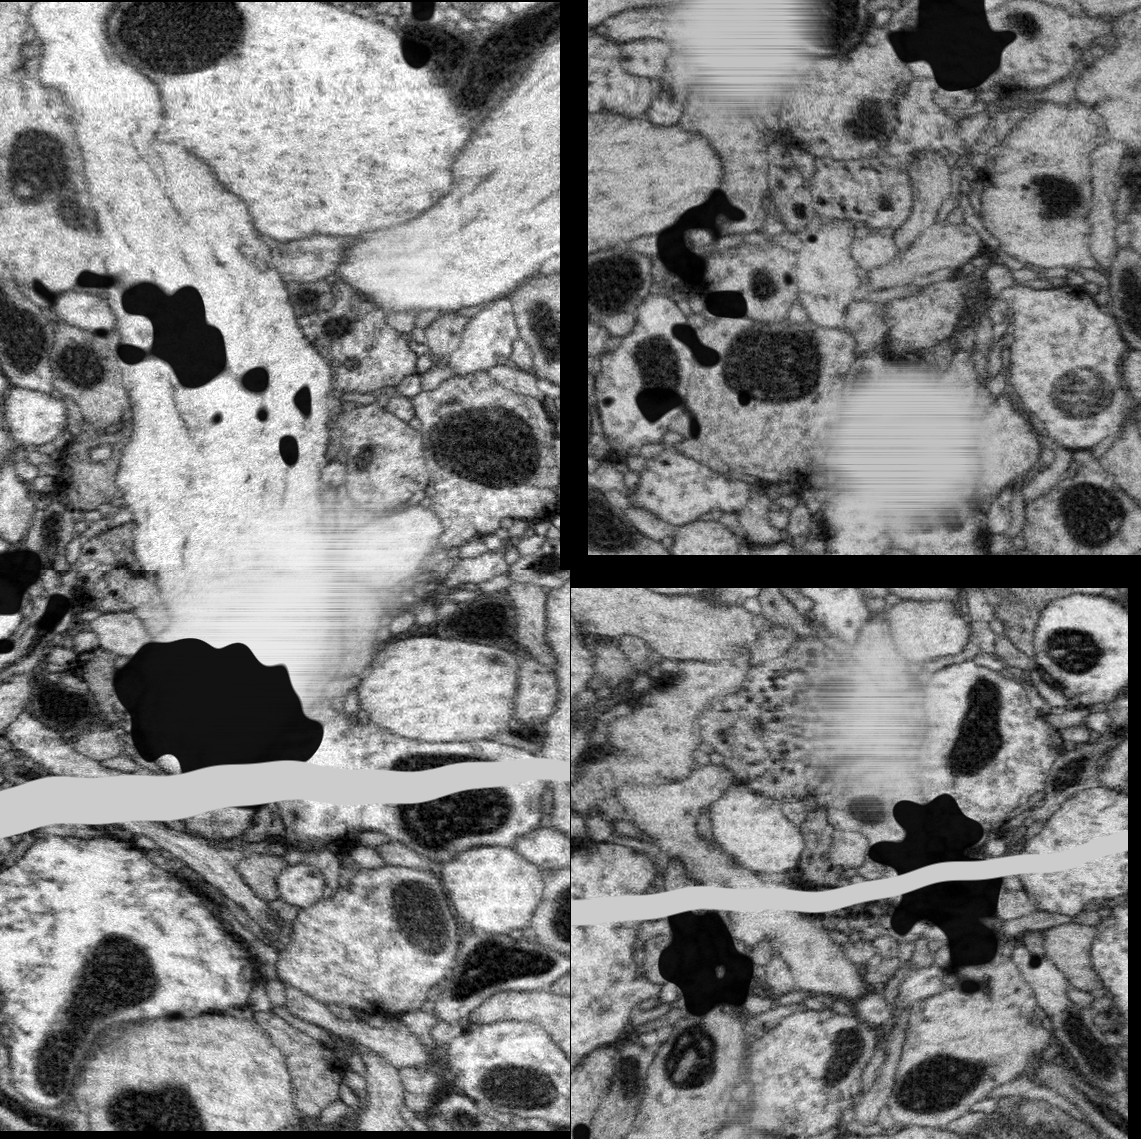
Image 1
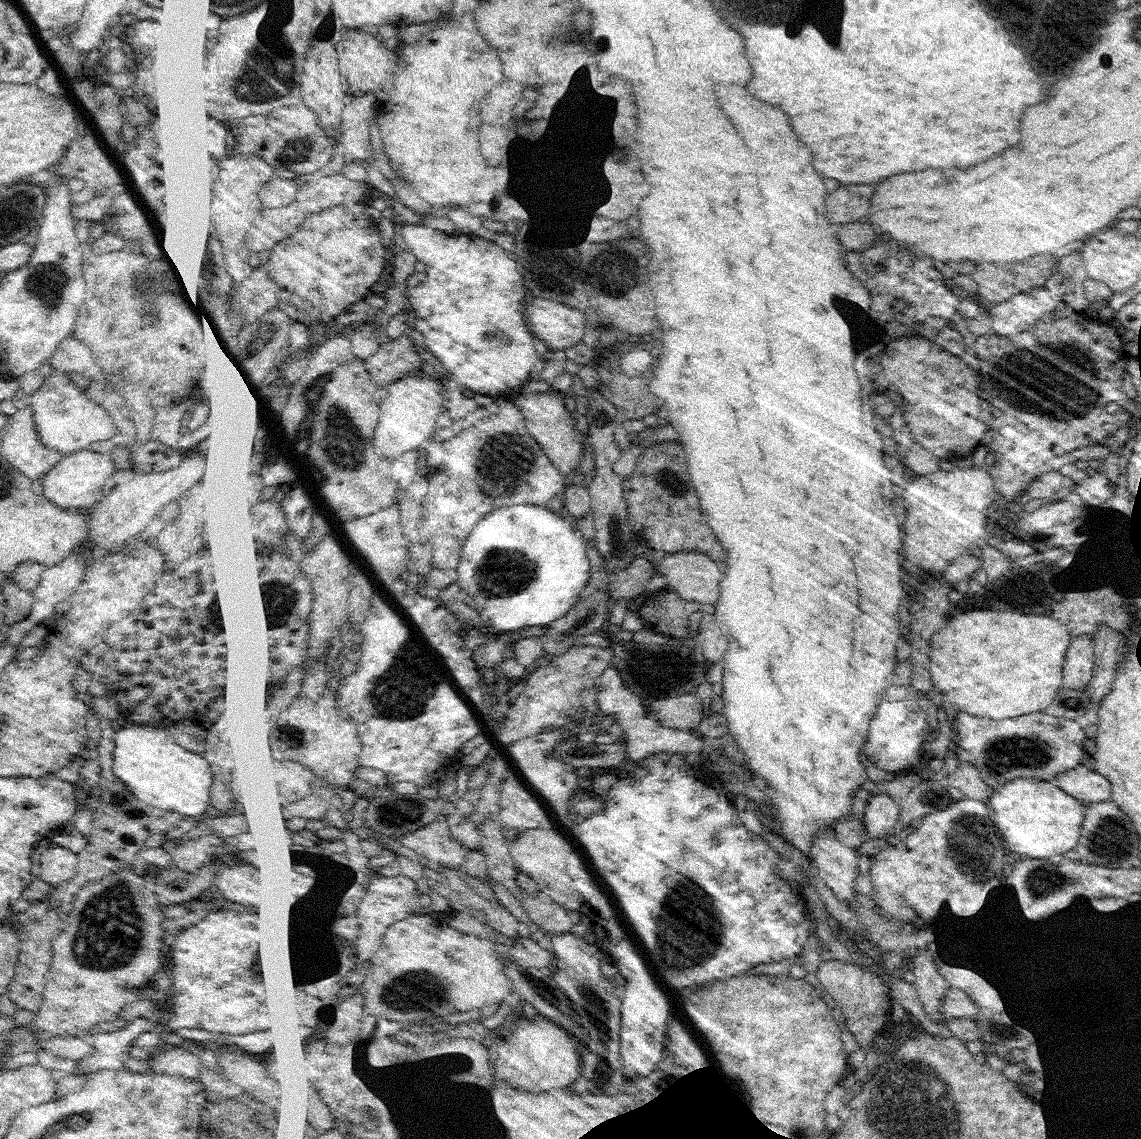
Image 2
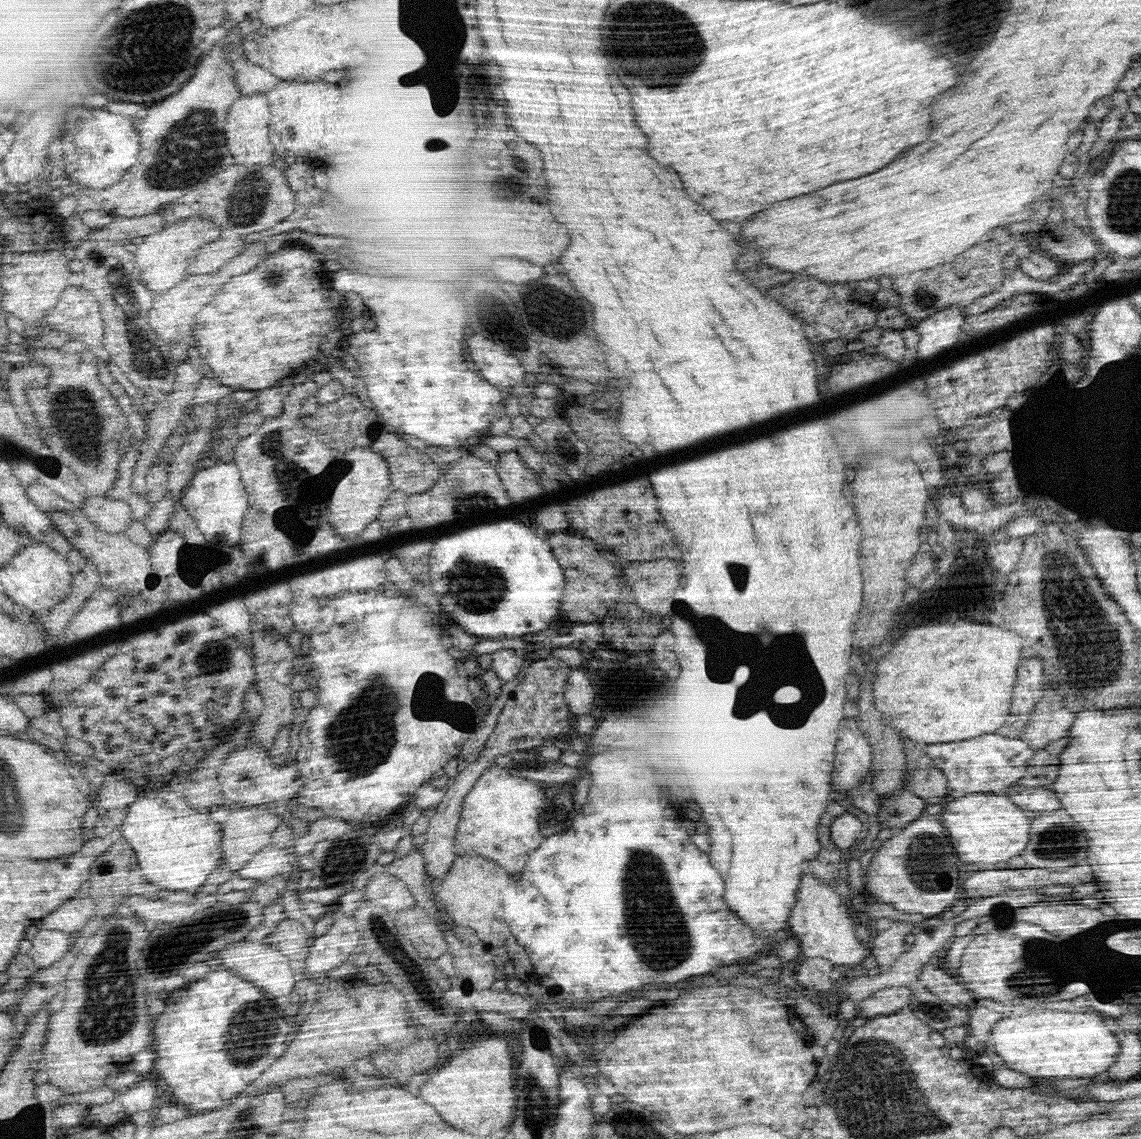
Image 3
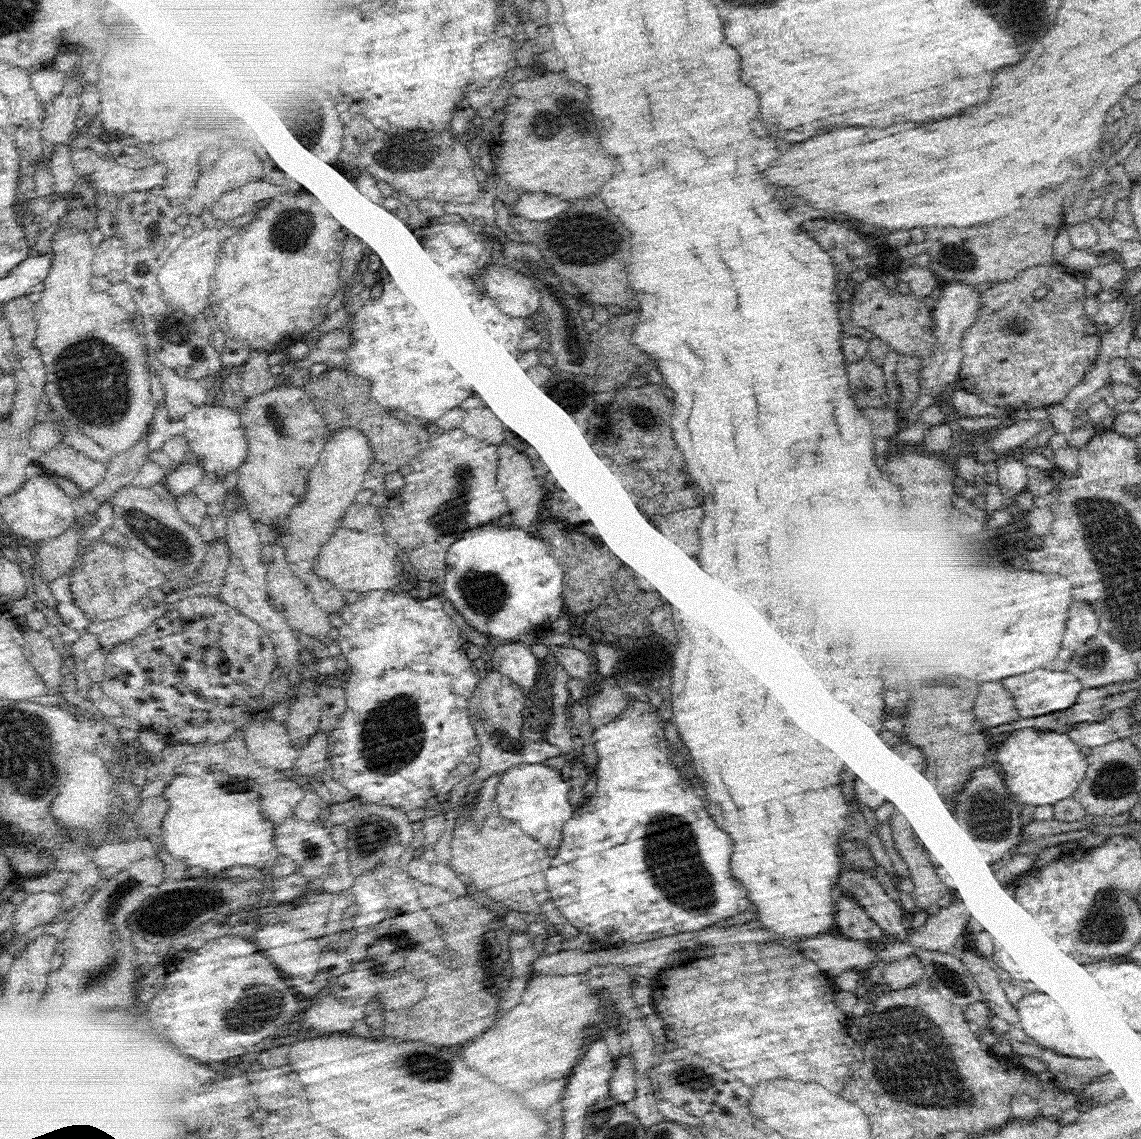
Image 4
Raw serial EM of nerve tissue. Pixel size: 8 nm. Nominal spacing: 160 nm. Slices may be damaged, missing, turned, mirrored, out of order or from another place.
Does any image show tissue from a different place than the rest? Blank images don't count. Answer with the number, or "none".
none

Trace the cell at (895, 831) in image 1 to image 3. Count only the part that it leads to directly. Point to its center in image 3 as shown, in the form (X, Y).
(249, 777)

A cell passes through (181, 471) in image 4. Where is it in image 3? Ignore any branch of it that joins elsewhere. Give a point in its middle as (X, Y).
(169, 550)

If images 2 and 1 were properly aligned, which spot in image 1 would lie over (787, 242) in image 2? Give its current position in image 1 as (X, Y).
(242, 305)

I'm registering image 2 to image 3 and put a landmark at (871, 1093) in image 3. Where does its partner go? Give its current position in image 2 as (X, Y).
(908, 1100)

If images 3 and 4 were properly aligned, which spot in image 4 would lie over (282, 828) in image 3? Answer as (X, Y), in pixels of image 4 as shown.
(315, 806)

